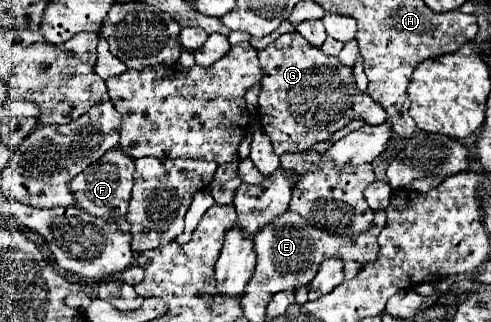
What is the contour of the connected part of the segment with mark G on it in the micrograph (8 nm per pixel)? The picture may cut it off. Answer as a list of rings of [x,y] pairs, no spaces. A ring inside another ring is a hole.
[[[297,31],[281,35],[259,51],[259,63],[263,67],[259,93],[261,127],[269,135],[277,155],[305,151],[319,141],[327,141],[335,131],[357,119],[369,125],[381,125],[387,119],[383,107],[357,89],[351,67],[343,67],[337,57],[325,55],[319,47],[309,45]]]

